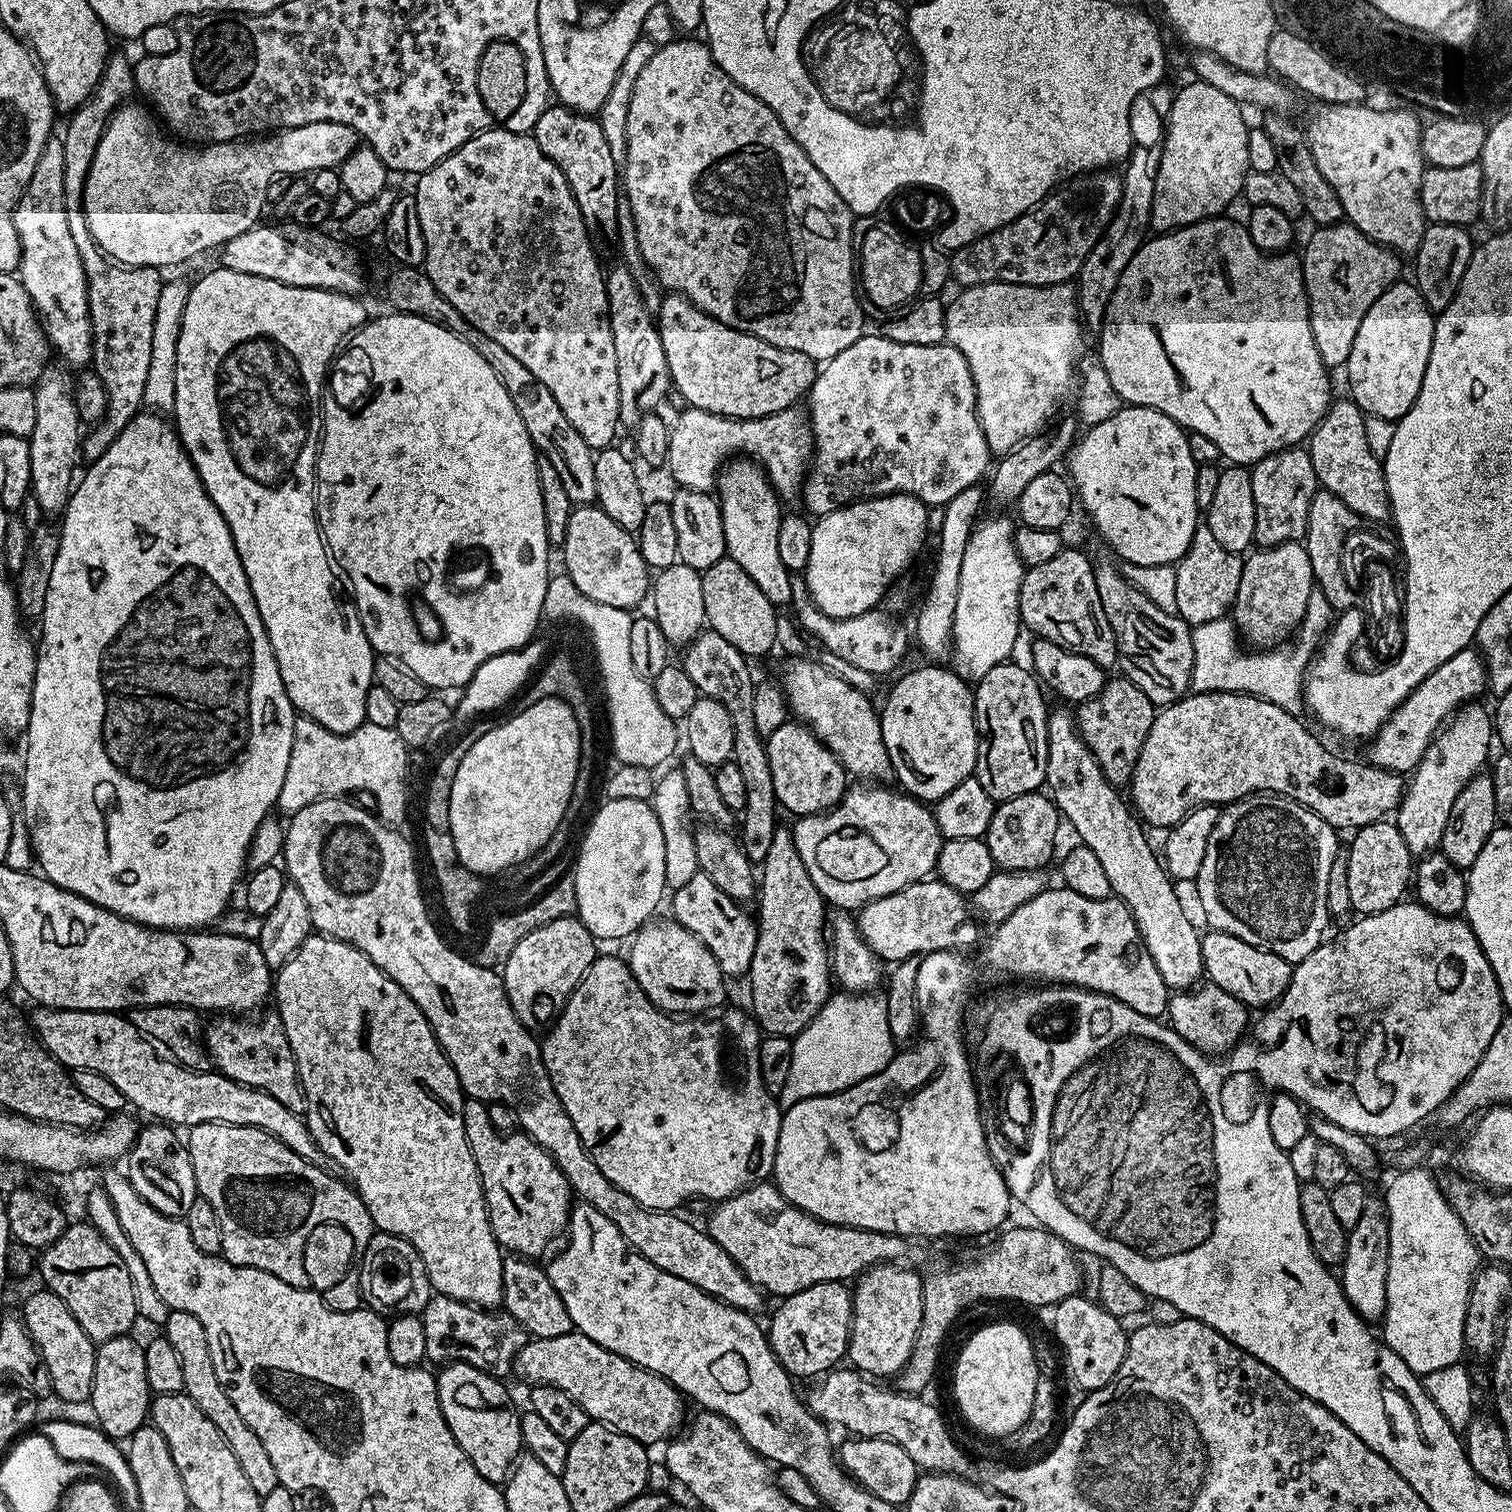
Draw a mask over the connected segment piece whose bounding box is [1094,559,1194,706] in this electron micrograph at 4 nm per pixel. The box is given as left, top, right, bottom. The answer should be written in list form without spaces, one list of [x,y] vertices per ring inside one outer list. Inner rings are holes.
[[[1108,560],[1095,561],[1094,582],[1098,586],[1098,598],[1102,598],[1102,610],[1106,610],[1106,622],[1110,622],[1114,630],[1119,671],[1124,671],[1121,673],[1134,682],[1154,706],[1167,706],[1183,700],[1192,686],[1192,628],[1177,614],[1158,610],[1158,606],[1129,584],[1123,571]]]

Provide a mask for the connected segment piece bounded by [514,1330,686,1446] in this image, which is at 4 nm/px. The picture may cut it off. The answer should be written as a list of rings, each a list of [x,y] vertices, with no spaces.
[[[575,1330],[562,1334],[562,1338],[529,1339],[528,1344],[522,1346],[520,1353],[516,1355],[514,1372],[517,1377],[520,1375],[522,1379],[529,1380],[529,1385],[545,1384],[570,1394],[573,1402],[582,1406],[582,1410],[586,1410],[586,1414],[593,1421],[607,1424],[617,1432],[624,1432],[645,1446],[653,1446],[652,1444],[658,1443],[659,1440],[667,1441],[675,1437],[685,1423],[685,1397],[677,1392],[670,1381],[664,1380],[655,1372],[648,1372],[636,1364],[631,1364],[626,1358],[598,1346],[598,1342],[586,1338]]]

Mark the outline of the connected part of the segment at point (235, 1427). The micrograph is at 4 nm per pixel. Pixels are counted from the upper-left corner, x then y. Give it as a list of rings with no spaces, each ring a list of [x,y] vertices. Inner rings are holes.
[[[169,1311],[162,1331],[163,1339],[174,1346],[178,1362],[182,1362],[183,1392],[192,1399],[194,1406],[198,1406],[198,1410],[202,1410],[202,1414],[206,1414],[206,1418],[210,1418],[210,1422],[214,1422],[214,1426],[218,1426],[222,1438],[226,1438],[226,1446],[234,1450],[234,1458],[238,1458],[238,1466],[242,1466],[242,1474],[246,1474],[250,1486],[254,1486],[260,1497],[269,1496],[275,1488],[280,1487],[280,1479],[266,1449],[262,1447],[262,1441],[258,1439],[258,1434],[254,1434],[254,1430],[246,1426],[242,1414],[238,1414],[234,1402],[230,1402],[230,1394],[226,1394],[224,1389],[225,1384],[218,1382],[218,1374],[214,1374],[214,1362],[210,1358],[210,1346],[206,1342],[206,1330],[202,1330],[202,1322],[198,1322],[194,1314]]]

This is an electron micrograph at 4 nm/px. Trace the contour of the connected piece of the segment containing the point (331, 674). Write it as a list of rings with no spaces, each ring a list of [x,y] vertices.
[[[219,266],[213,267],[213,272],[208,272],[201,278],[197,284],[193,283],[188,290],[188,301],[186,302],[186,310],[182,314],[182,330],[178,334],[178,366],[176,367],[176,406],[174,409],[174,427],[180,441],[184,443],[184,448],[188,452],[188,457],[192,460],[192,465],[196,468],[196,473],[200,475],[200,481],[204,483],[204,489],[208,497],[214,502],[214,506],[218,506],[218,510],[222,514],[222,518],[226,518],[226,522],[230,526],[230,534],[234,538],[234,546],[238,550],[238,558],[242,558],[242,570],[246,570],[246,578],[250,582],[250,590],[254,594],[254,602],[258,606],[258,614],[264,623],[266,634],[270,638],[270,646],[276,655],[278,662],[278,670],[282,674],[282,686],[286,690],[286,694],[290,698],[293,708],[301,717],[318,722],[326,730],[330,730],[334,734],[350,734],[354,730],[358,730],[366,722],[366,694],[374,686],[372,675],[374,674],[374,662],[376,656],[372,650],[372,643],[366,638],[364,627],[359,622],[347,624],[344,616],[340,613],[340,604],[336,601],[336,592],[332,589],[332,568],[328,565],[330,561],[330,552],[326,547],[326,541],[322,535],[319,519],[316,515],[316,457],[318,449],[322,444],[322,396],[320,400],[320,391],[325,391],[326,377],[330,372],[330,365],[337,355],[338,349],[347,341],[348,337],[353,335],[361,326],[369,319],[370,313],[364,309],[364,304],[355,295],[347,292],[331,292],[325,288],[299,288],[298,286],[286,286],[282,282],[274,282],[270,278],[262,278],[254,274],[238,274],[229,268]]]

